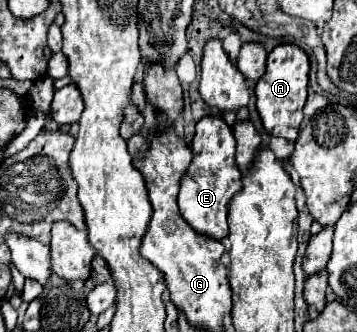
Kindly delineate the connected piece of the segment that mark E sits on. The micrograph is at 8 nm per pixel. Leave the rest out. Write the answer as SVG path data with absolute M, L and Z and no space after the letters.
M206 115L196 123L196 135L192 139L192 165L184 175L178 207L188 225L202 235L212 239L224 239L228 235L228 203L232 195L242 187L240 169L234 159L236 141L228 123L218 115Z

